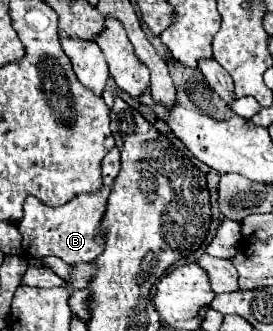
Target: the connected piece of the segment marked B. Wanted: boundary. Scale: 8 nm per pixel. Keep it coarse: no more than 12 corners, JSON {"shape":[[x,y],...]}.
{"shape":[[112,186],[62,208],[30,196],[16,224],[28,256],[92,262]]}

